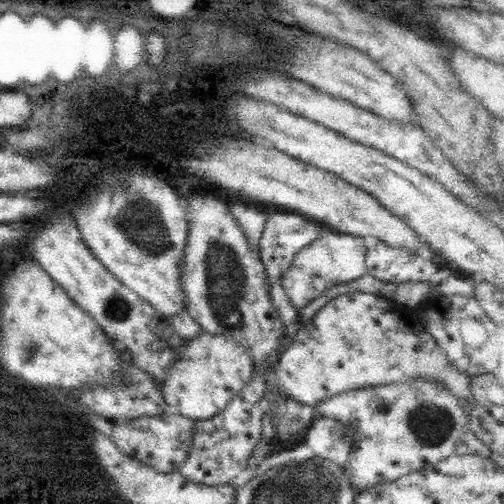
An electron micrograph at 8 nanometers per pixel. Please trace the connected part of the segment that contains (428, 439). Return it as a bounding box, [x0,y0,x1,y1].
[314,378,468,493]

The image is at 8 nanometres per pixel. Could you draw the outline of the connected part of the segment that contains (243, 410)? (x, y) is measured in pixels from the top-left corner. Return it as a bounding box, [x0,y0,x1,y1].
[179,370,267,486]

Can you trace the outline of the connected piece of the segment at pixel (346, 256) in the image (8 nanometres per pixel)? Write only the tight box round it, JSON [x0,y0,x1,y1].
[282,229,367,311]

